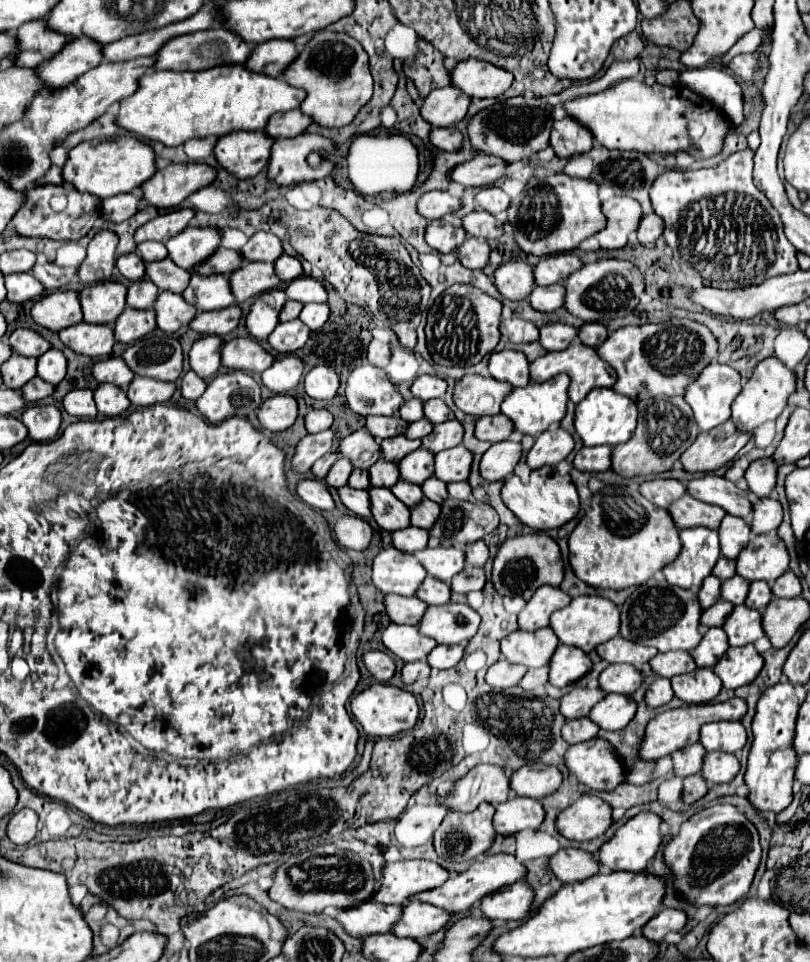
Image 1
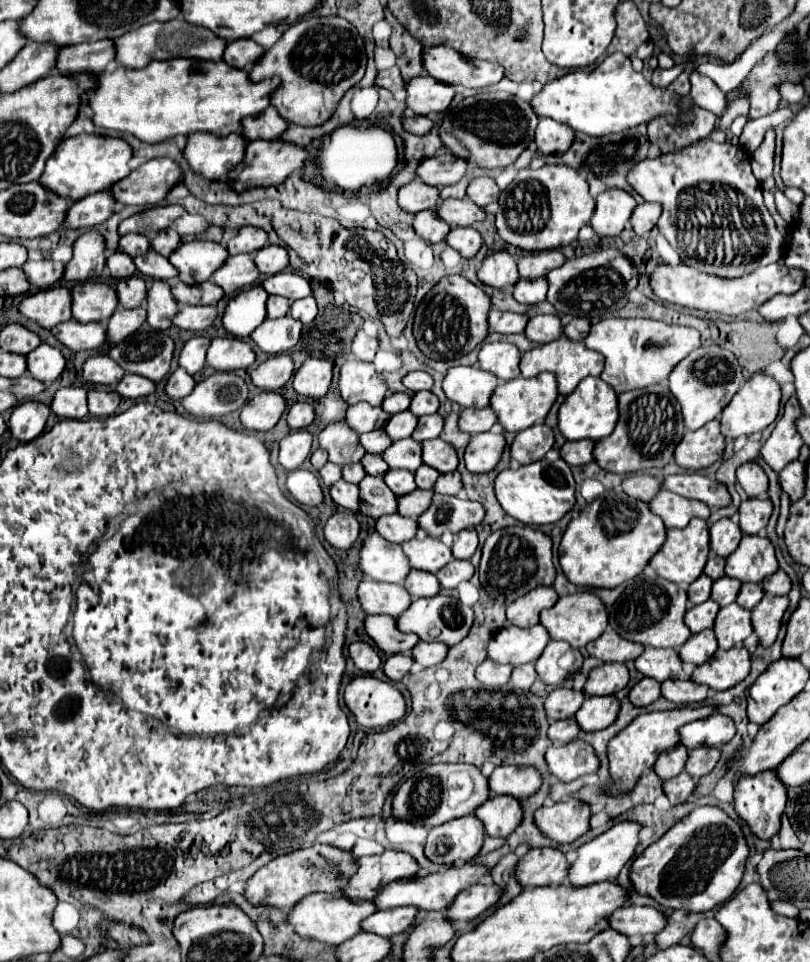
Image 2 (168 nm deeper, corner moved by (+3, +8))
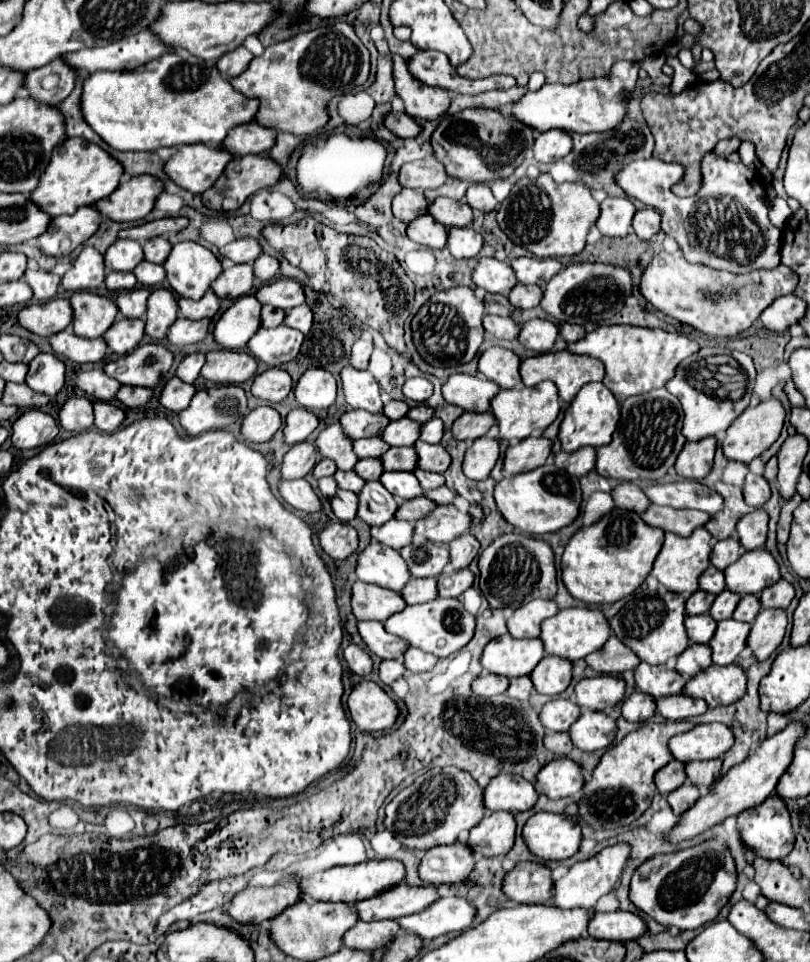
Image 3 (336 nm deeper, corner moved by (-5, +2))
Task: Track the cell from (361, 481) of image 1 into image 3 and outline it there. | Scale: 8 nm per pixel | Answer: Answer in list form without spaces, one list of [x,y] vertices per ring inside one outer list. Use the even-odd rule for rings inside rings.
[[[338,470],[338,472],[334,474],[334,478],[336,478],[336,482],[338,482],[338,488],[350,490],[350,492],[354,492],[354,494],[358,494],[358,492],[362,490],[362,486],[364,486],[364,480],[362,480],[354,470],[350,470],[350,472]]]

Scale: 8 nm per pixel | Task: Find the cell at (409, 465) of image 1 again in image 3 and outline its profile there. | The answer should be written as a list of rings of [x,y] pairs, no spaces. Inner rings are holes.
[[[390,448],[382,458],[382,466],[388,472],[414,472],[416,470],[416,450],[414,448]]]

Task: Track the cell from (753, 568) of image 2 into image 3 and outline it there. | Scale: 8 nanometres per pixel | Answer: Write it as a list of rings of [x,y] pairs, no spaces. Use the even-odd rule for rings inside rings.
[[[746,550],[724,570],[726,588],[736,594],[760,594],[780,580],[780,570],[768,550]]]

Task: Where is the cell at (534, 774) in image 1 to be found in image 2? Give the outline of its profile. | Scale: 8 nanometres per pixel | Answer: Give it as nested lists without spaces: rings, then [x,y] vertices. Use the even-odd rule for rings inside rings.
[[[500,766],[490,774],[488,784],[490,784],[490,794],[492,796],[508,794],[508,796],[514,796],[514,798],[522,800],[522,798],[532,796],[540,788],[542,778],[530,766],[522,766],[522,768]]]

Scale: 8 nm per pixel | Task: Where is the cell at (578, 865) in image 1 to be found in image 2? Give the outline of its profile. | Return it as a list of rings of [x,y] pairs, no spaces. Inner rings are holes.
[[[534,848],[524,854],[514,876],[522,888],[534,886],[558,886],[564,882],[564,870],[568,868],[566,856],[556,848]]]

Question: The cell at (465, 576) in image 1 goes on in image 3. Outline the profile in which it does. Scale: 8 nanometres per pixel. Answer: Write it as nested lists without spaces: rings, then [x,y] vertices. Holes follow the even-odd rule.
[[[470,568],[442,572],[442,576],[438,578],[438,596],[456,598],[464,590],[468,590],[472,584],[474,584],[474,574],[470,572]]]

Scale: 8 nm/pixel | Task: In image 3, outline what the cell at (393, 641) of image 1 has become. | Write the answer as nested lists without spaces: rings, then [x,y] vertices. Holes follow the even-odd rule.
[[[358,622],[358,632],[366,642],[366,646],[370,648],[370,652],[380,656],[382,660],[388,658],[400,660],[410,646],[406,640],[388,634],[382,622]]]

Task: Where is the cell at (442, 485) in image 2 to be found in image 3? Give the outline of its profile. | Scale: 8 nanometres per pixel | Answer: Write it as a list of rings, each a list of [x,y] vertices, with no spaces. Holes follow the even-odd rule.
[[[446,486],[436,488],[436,490],[432,490],[432,492],[424,492],[424,496],[428,496],[430,500],[434,500],[436,504],[452,504],[452,502],[458,498],[458,496],[456,496],[456,492],[448,490]]]

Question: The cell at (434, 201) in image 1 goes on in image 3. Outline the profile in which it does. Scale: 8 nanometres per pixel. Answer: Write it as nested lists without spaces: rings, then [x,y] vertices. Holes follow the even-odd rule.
[[[402,188],[402,192],[392,202],[392,212],[398,220],[408,224],[408,222],[416,220],[416,216],[422,216],[428,212],[428,200],[418,190]]]

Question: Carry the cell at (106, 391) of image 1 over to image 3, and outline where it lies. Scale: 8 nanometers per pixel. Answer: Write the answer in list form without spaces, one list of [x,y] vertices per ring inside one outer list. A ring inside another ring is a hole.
[[[98,400],[94,404],[94,416],[96,416],[94,426],[98,430],[102,430],[102,432],[114,432],[122,424],[122,420],[124,420],[124,410],[118,408],[118,406],[114,406],[112,402],[100,402]]]

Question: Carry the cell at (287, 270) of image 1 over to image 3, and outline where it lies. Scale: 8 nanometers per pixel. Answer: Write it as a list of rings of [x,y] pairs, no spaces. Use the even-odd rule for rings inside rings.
[[[260,254],[258,260],[254,262],[254,276],[264,284],[280,276],[280,260],[268,254]]]

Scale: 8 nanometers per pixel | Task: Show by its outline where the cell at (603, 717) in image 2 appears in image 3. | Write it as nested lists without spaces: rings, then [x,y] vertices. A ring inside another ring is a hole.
[[[582,710],[580,718],[570,726],[570,738],[580,750],[608,748],[614,742],[616,732],[616,718],[608,716],[606,712]]]

